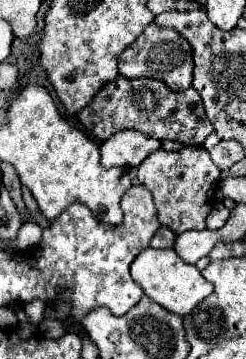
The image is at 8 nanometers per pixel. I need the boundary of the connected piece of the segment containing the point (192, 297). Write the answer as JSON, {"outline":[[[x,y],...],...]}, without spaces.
{"outline":[[[144,249],[130,265],[130,273],[132,279],[142,287],[146,297],[150,297],[154,303],[180,317],[188,315],[198,303],[202,303],[214,291],[212,283],[208,283],[194,265],[184,263],[174,249]]]}

